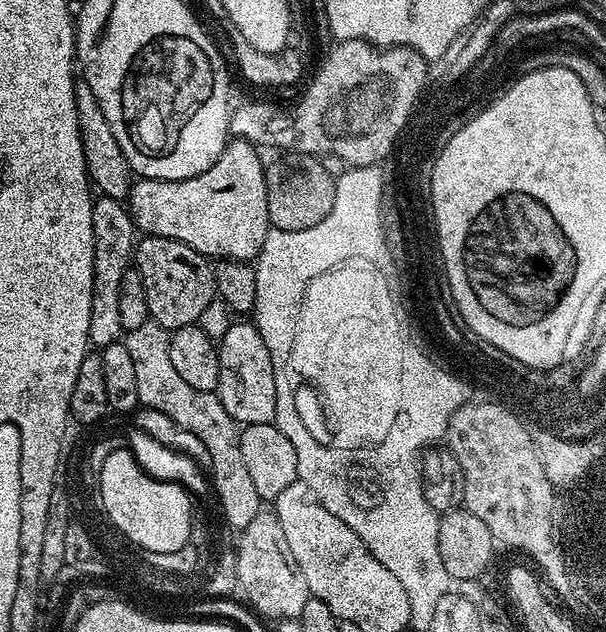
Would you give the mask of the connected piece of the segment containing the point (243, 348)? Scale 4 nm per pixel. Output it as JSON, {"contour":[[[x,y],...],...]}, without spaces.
{"contour":[[[233,323],[223,338],[217,342],[219,351],[219,387],[221,407],[240,426],[266,425],[274,422],[277,387],[273,363],[269,359],[269,347],[256,331],[254,324]]]}

